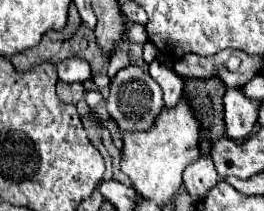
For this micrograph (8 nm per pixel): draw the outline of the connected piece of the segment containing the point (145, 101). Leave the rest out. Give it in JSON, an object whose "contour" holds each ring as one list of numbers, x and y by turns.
{"contour":[[126,66,110,80,110,94,106,98,108,114,118,124,120,132,144,132,150,130,162,110,162,90,158,82,138,66]]}

